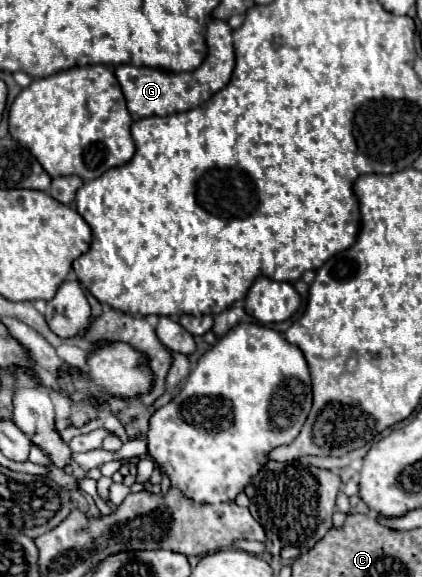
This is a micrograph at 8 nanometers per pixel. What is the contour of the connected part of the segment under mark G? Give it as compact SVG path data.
M212 21L206 29L206 45L208 55L204 63L190 73L172 73L160 71L150 67L134 67L134 65L120 65L114 75L120 83L120 89L126 97L126 105L130 113L140 117L150 115L172 115L194 109L208 101L216 91L220 91L232 77L234 71L234 47L232 47L232 29L226 21Z

